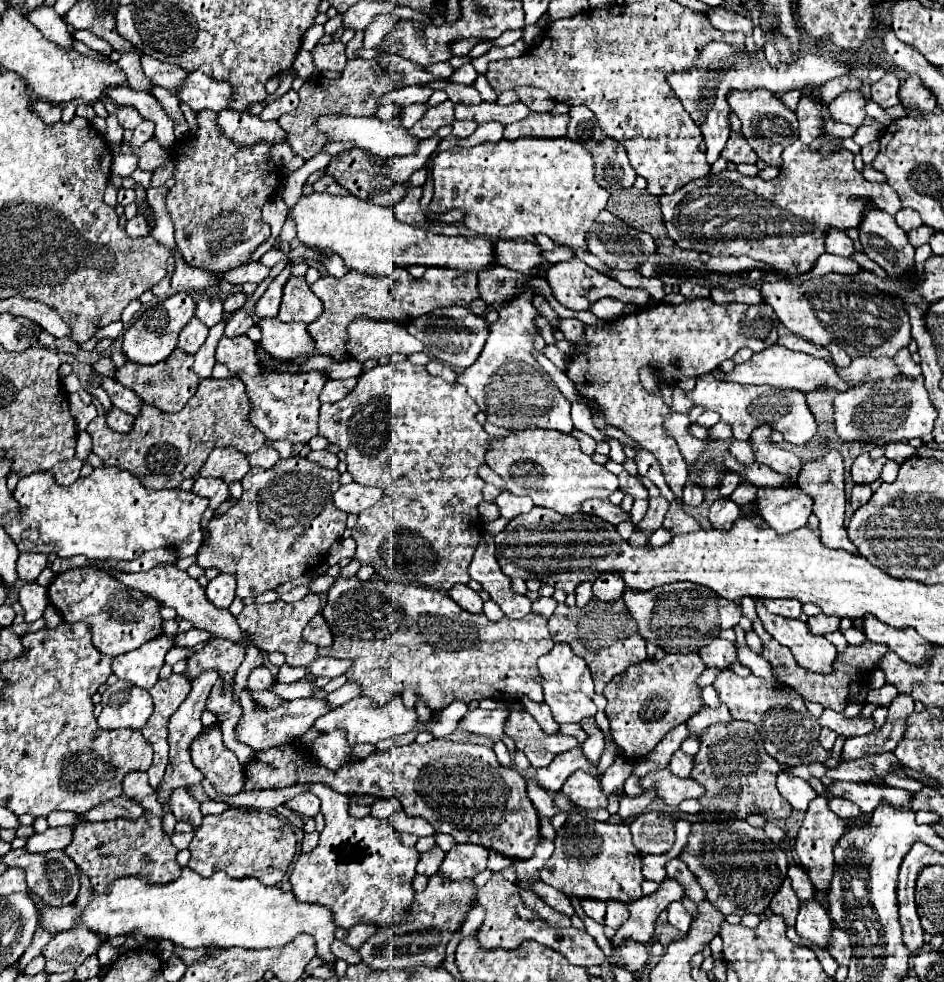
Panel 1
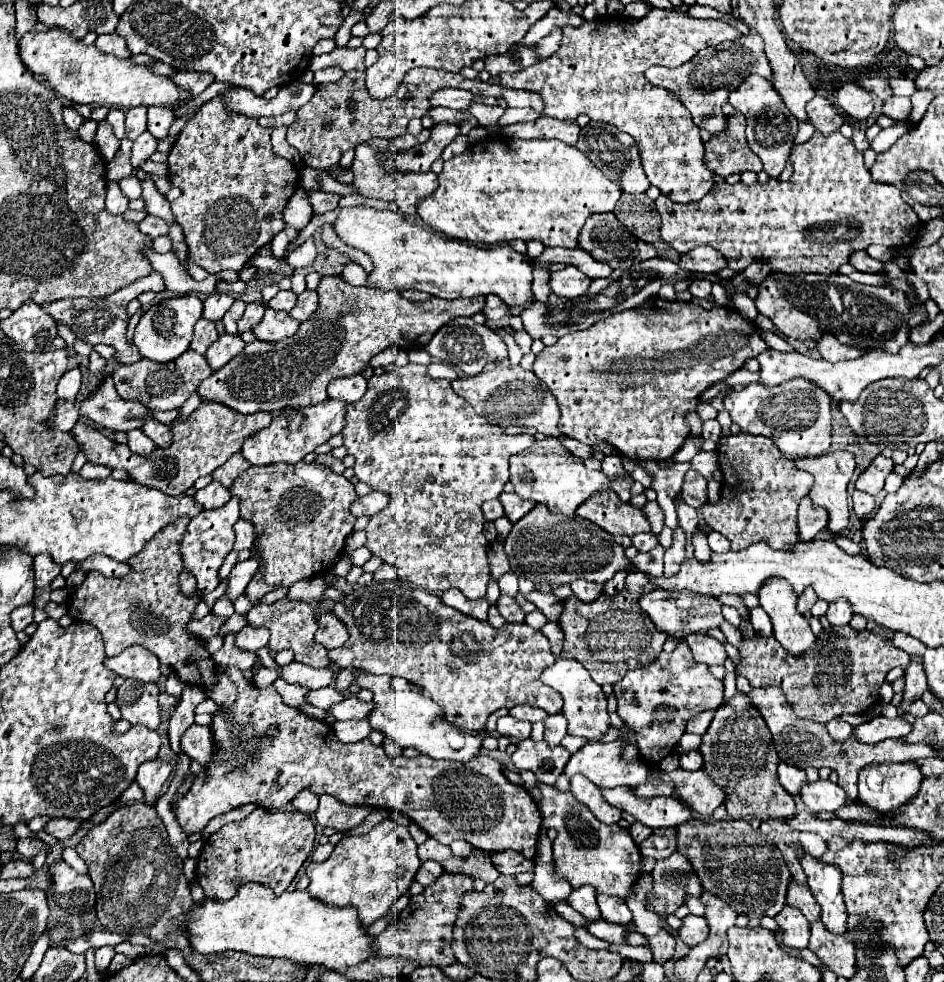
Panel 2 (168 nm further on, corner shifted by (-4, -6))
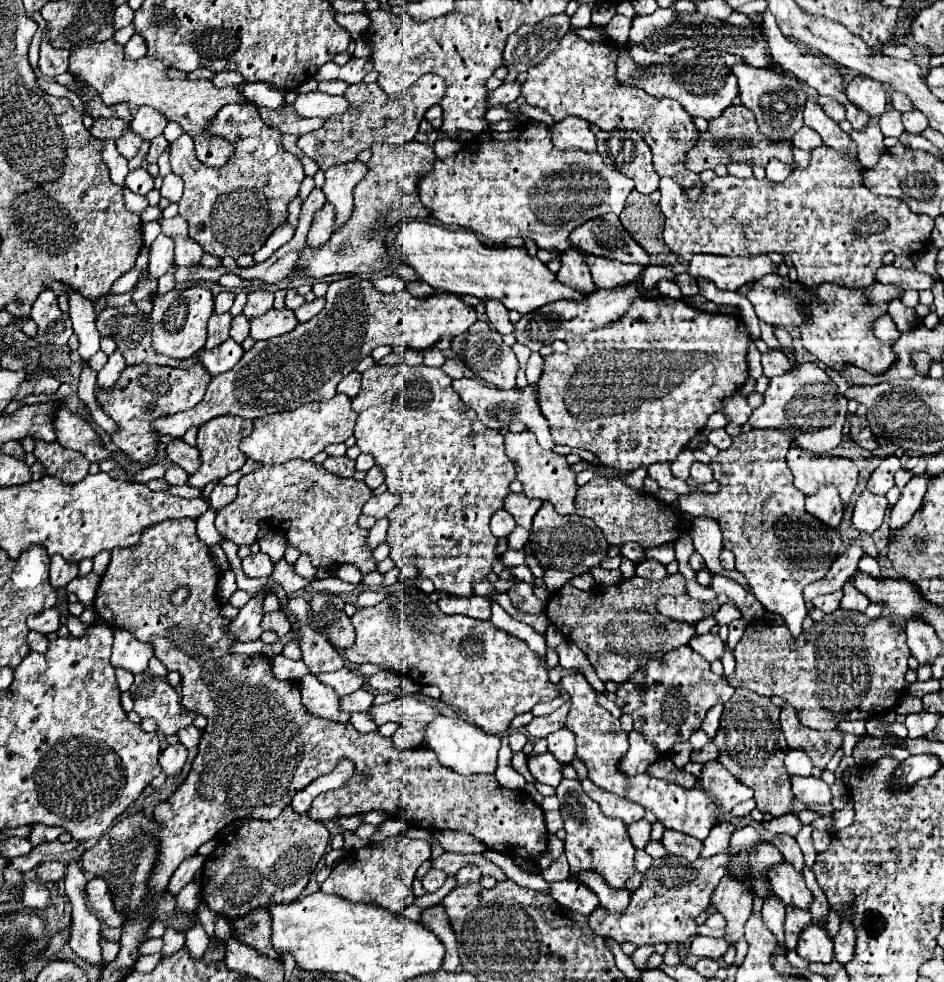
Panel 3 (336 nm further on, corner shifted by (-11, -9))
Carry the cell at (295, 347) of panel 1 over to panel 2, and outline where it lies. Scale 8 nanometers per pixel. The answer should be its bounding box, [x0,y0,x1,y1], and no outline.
[253,308,299,342]

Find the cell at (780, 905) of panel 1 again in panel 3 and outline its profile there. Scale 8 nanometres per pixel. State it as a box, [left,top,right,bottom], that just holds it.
[796,925,832,963]

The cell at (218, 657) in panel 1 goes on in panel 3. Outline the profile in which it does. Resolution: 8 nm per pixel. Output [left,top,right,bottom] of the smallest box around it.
[260,611,290,637]

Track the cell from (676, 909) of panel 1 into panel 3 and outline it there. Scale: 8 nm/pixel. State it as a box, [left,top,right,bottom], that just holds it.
[690,935,728,959]

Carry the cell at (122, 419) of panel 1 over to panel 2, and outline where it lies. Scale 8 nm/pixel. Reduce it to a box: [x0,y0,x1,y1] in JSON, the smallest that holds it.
[127,430,155,458]

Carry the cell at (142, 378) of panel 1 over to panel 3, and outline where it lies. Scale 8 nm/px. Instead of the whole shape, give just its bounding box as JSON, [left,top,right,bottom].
[98,361,212,463]

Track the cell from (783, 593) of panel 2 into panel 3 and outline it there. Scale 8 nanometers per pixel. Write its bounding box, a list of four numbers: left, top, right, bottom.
[680,429,840,639]

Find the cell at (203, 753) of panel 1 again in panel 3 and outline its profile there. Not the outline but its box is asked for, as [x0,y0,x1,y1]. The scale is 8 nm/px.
[178,725,202,749]

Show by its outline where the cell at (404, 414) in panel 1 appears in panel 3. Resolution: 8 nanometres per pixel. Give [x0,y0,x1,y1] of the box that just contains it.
[352,363,516,597]

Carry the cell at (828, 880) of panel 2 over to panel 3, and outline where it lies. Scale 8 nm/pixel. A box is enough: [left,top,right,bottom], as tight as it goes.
[834,921,856,963]

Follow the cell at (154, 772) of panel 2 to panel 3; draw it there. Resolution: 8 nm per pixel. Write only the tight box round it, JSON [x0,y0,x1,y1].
[160,743,188,777]

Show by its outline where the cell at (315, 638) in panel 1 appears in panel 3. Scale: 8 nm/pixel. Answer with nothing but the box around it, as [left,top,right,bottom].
[310,593,356,651]

